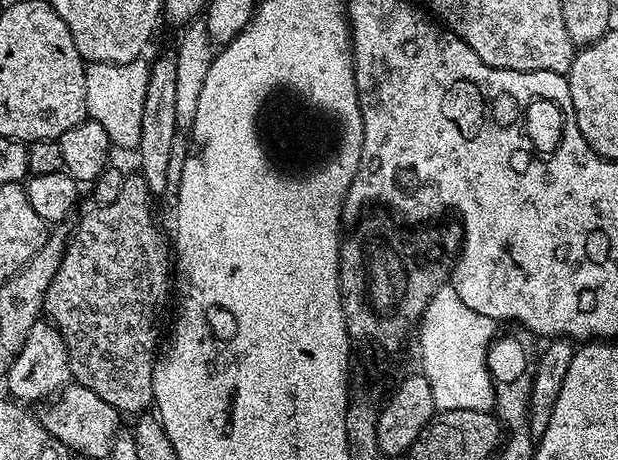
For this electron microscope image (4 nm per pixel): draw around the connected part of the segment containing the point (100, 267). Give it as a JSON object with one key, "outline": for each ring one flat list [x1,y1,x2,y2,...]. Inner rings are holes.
{"outline":[[138,173,128,174,123,180,121,194,110,205,105,205,104,207,96,206,94,208,95,211,89,212,76,225,75,231,73,227,67,240,67,248,61,257,61,265,45,293,45,301,43,302,43,315,55,324,55,328,59,330,61,337,65,341,65,349,69,353,72,380,78,386,91,389,93,393,97,393,97,397,101,397,101,401,109,401,109,405,113,405,121,413,127,414,128,411,131,417,146,412,155,401,153,397,153,369,157,358,157,348,160,346,159,318,163,315,163,306,166,305,167,294,171,291,171,275,173,279,173,251,169,246,168,236,167,239,163,236,163,231,159,228,159,223,155,220,154,213,151,212,151,202,153,202,153,196,148,191,142,175]]}

